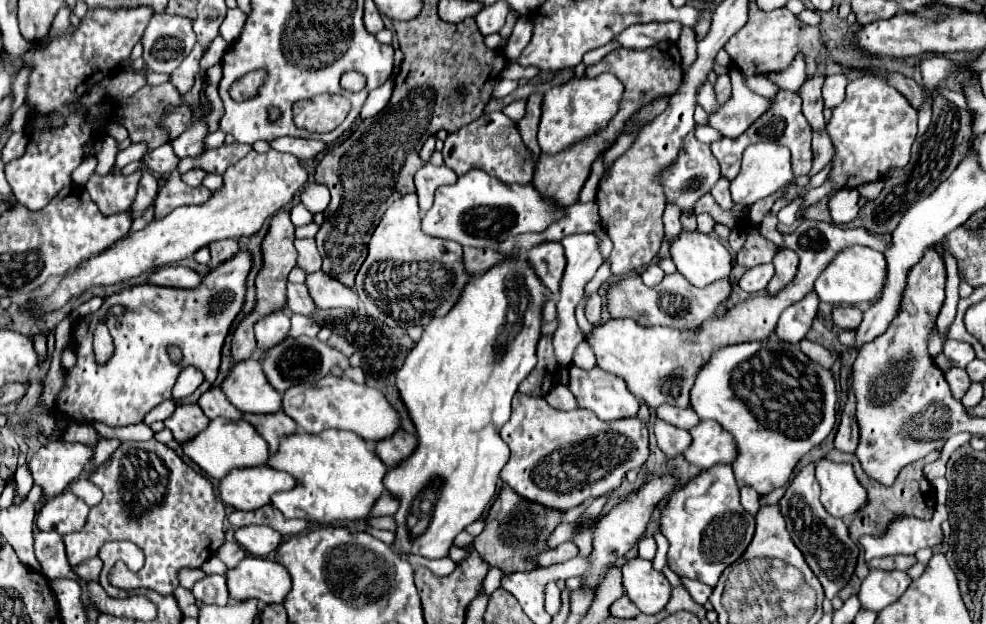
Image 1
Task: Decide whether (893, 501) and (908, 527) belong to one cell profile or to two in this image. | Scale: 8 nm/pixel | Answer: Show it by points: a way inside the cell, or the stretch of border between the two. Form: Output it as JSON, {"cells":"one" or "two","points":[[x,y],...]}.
{"cells":"two","points":[[859,540],[864,535],[882,535],[895,520],[903,516],[931,519],[936,504]]}

